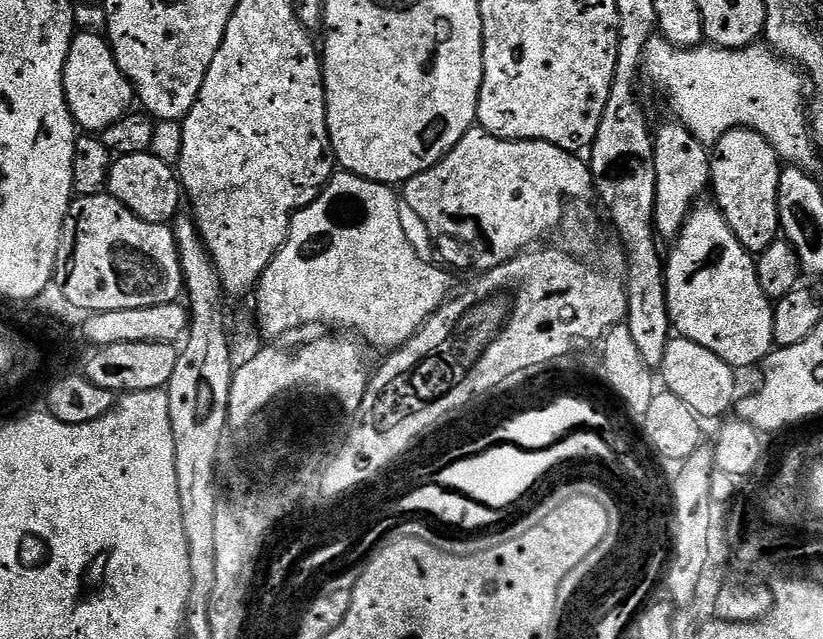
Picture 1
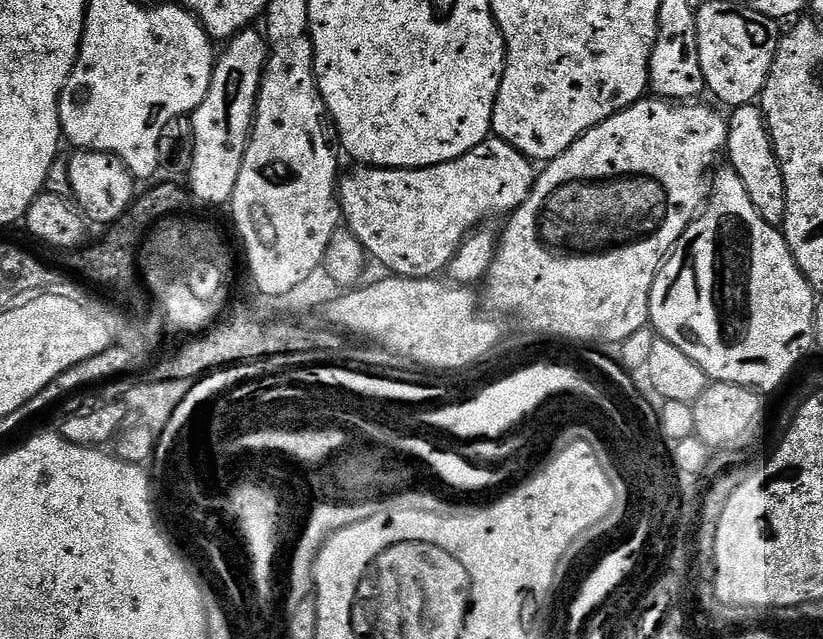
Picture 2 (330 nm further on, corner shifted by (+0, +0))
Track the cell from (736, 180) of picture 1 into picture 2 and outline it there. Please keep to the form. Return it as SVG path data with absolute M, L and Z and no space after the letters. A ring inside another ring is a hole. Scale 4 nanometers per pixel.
M755 103L744 104L740 108L731 109L727 121L727 163L738 174L738 178L742 178L742 186L746 186L750 202L754 202L754 210L758 210L758 214L762 214L768 224L783 225L786 214L786 186L763 111Z

